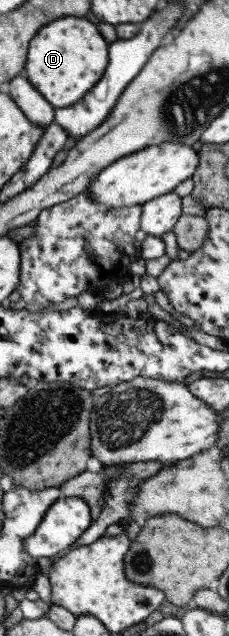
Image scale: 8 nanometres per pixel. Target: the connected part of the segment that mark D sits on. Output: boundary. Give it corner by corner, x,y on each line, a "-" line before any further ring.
62,17
42,27
30,41
26,75
48,103
56,108
66,108
87,95
96,81
100,81
106,65
108,43
104,41
96,25
80,17

